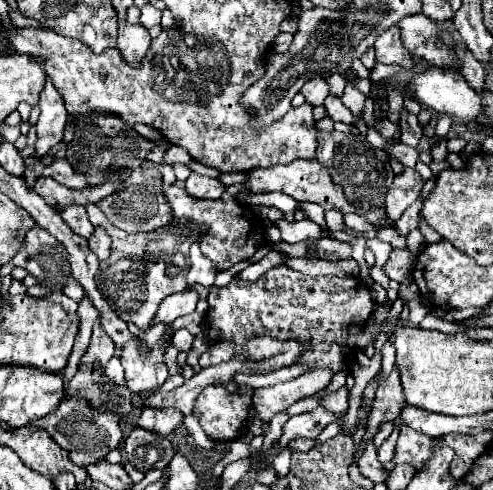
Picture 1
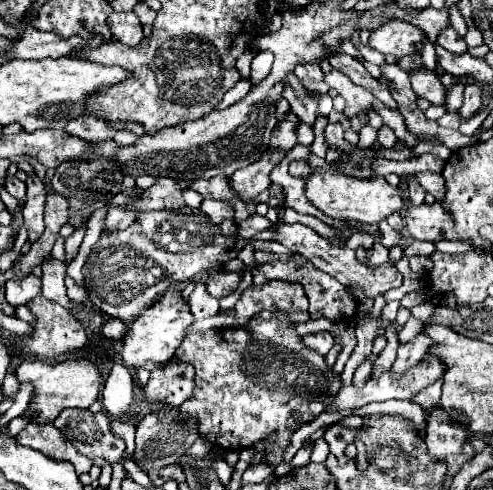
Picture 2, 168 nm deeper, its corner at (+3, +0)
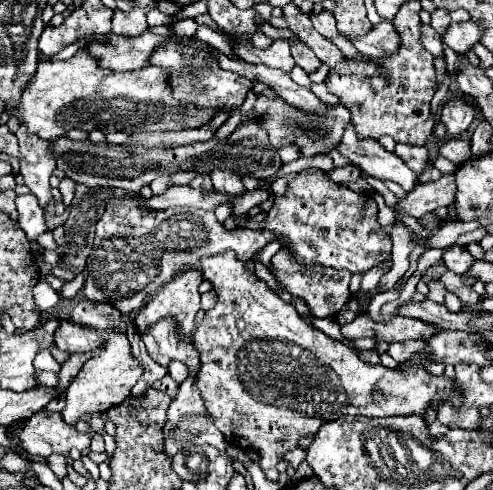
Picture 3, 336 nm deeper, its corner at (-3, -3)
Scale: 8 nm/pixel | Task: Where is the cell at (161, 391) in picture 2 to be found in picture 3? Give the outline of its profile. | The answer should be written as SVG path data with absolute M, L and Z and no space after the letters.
M160 319L160 323L148 327L142 341L146 343L148 355L156 363L168 365L172 359L180 359L182 363L190 365L192 375L198 371L200 355L188 339L180 339L180 335L176 335L176 323L172 323L172 319Z

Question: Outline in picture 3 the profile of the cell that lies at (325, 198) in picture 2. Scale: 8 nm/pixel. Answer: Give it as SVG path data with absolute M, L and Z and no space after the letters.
M454 173L442 175L438 181L418 185L406 199L400 199L398 209L412 217L422 217L438 207L448 207L454 203L456 195L456 177Z

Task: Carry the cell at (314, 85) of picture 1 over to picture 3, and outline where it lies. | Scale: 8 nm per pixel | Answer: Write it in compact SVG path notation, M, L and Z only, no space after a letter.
M290 41L290 51L292 51L292 57L296 61L296 65L300 65L306 73L310 73L312 69L320 67L320 59L314 55L314 51L310 47L306 47L304 43L300 41Z

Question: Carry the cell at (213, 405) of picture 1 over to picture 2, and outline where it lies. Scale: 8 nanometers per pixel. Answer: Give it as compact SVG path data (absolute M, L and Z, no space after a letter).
M258 312L250 322L248 328L222 328L222 330L208 330L208 332L192 332L188 334L176 350L180 360L186 360L194 366L194 392L192 396L180 406L180 414L186 418L194 418L198 424L198 434L216 444L224 450L244 450L268 438L270 432L278 432L276 444L266 448L264 460L278 466L282 462L282 448L290 442L292 432L286 428L286 418L290 412L298 412L300 422L310 422L328 406L328 394L334 398L340 390L340 380L328 376L328 368L324 358L312 352L302 344L302 338L288 330L292 322L286 316L274 312Z

